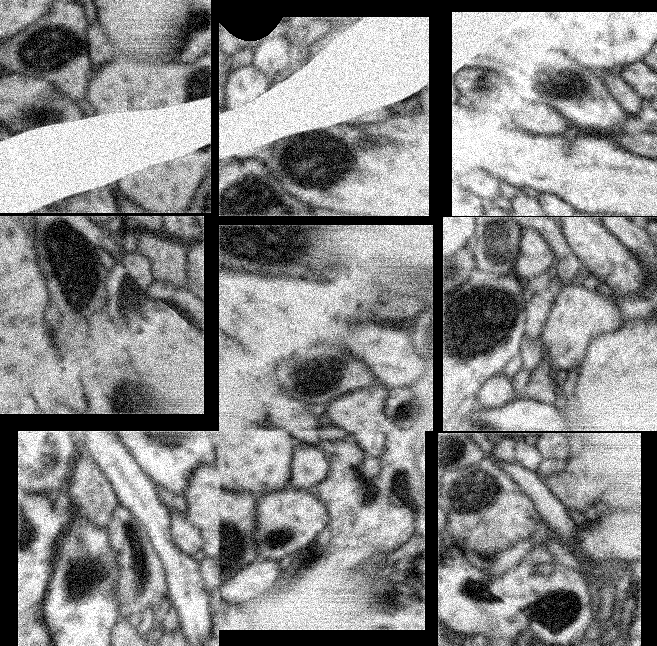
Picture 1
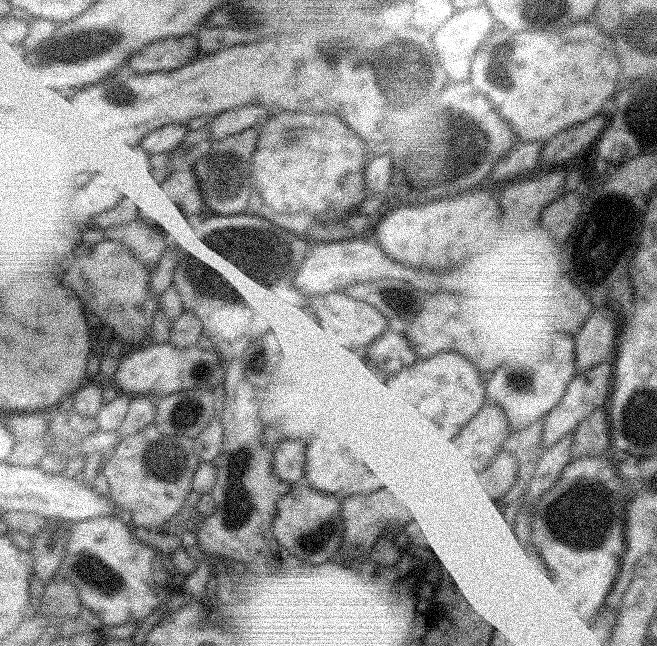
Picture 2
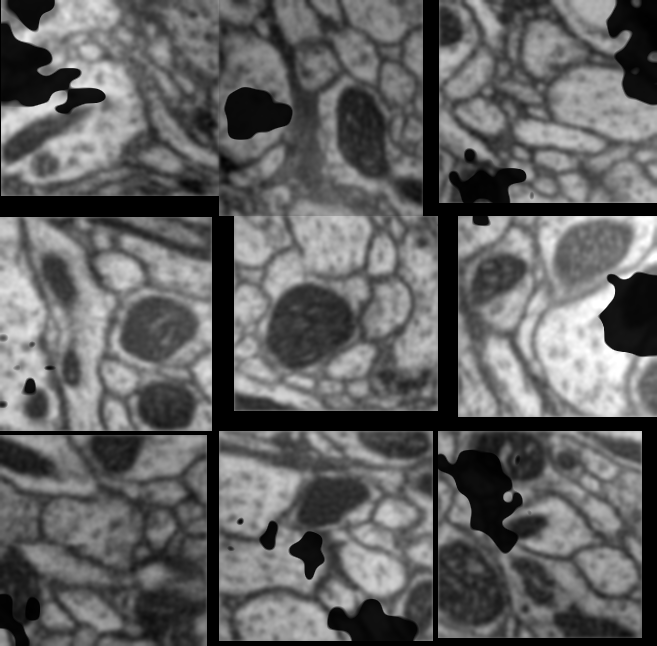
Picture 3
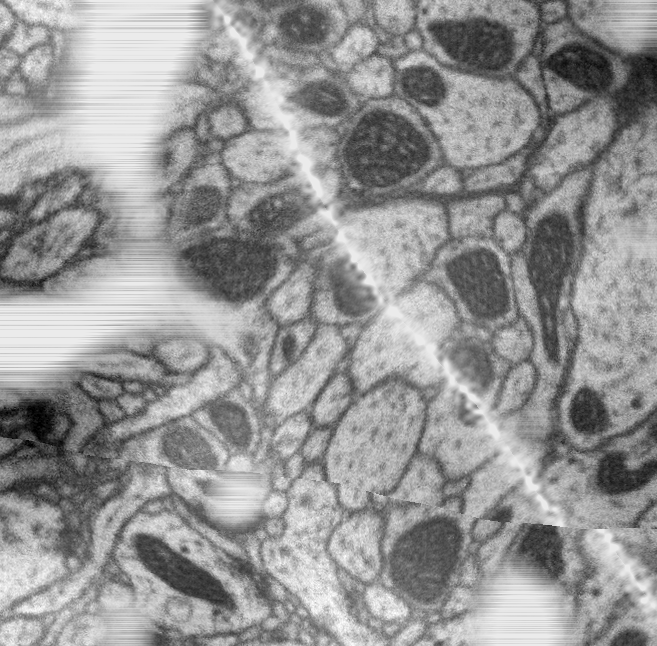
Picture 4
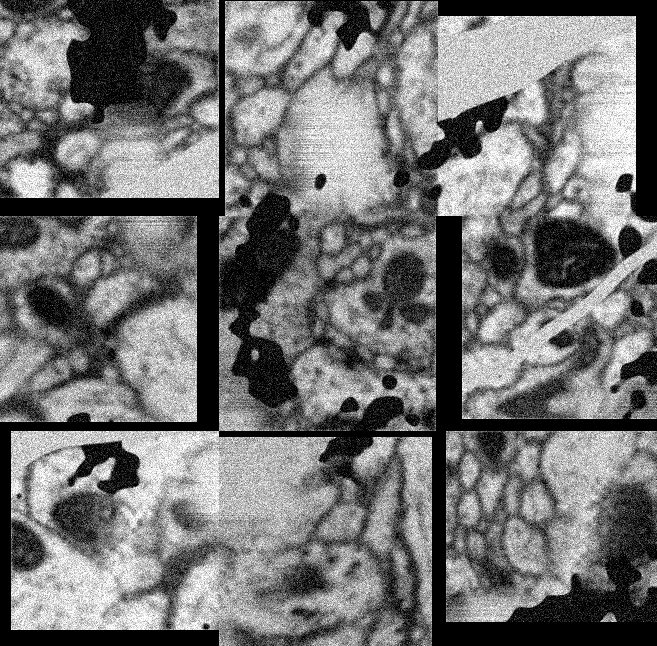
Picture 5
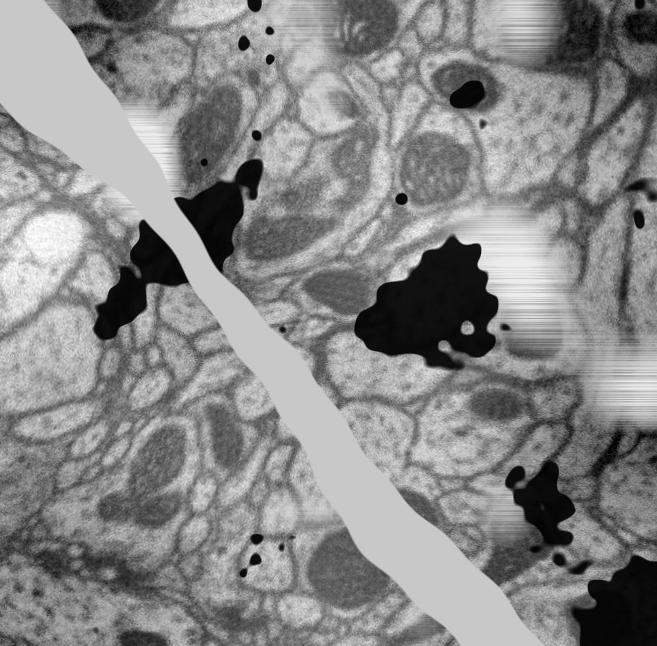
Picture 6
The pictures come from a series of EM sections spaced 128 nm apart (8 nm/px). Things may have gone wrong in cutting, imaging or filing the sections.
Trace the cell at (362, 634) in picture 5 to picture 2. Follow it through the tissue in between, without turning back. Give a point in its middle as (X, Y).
(570, 307)

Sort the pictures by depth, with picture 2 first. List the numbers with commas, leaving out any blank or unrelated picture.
2, 1, 4, 3, 6, 5

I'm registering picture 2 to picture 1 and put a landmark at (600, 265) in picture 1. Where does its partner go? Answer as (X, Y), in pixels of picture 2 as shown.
(82, 222)

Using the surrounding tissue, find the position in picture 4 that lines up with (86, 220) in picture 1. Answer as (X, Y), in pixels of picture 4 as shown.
(570, 180)

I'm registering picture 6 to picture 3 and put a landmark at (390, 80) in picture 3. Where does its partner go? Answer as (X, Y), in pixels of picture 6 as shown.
(467, 499)

